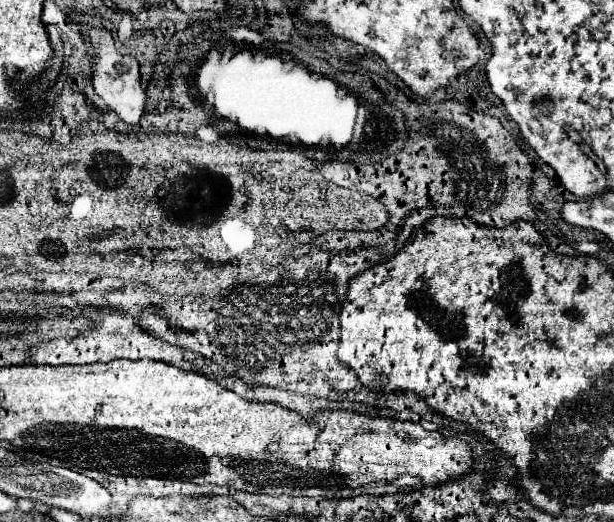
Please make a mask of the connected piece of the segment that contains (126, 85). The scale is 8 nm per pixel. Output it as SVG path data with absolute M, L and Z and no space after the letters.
M94 27L86 31L88 41L94 45L96 49L96 59L92 65L92 85L96 89L96 93L104 99L104 103L116 111L116 115L130 125L136 125L144 113L144 105L146 105L146 93L140 85L140 67L138 61L130 55L122 55L120 51L116 51L116 43L114 37L108 29L104 27Z

